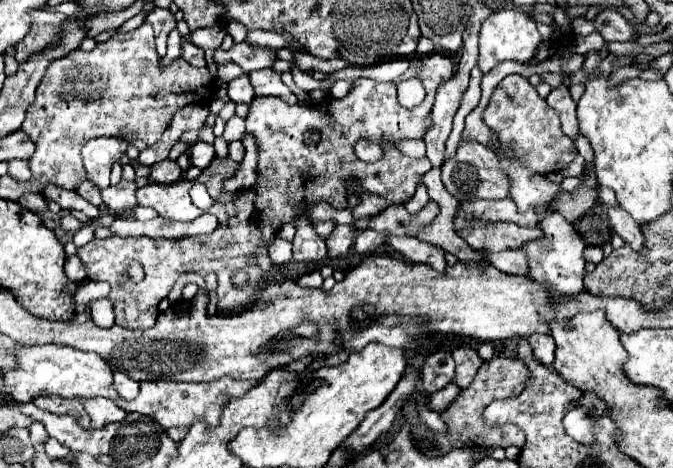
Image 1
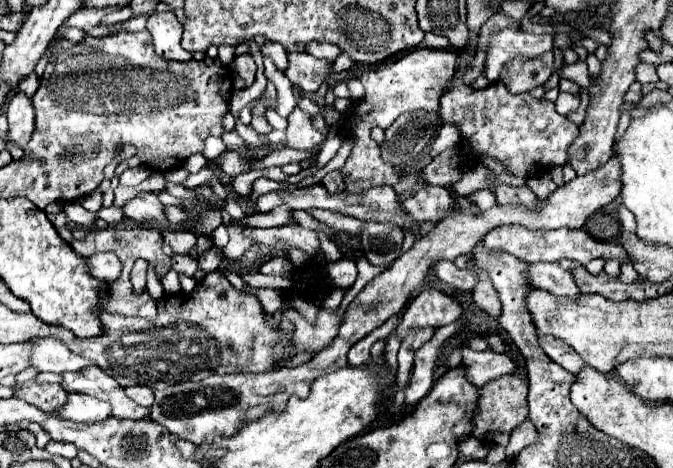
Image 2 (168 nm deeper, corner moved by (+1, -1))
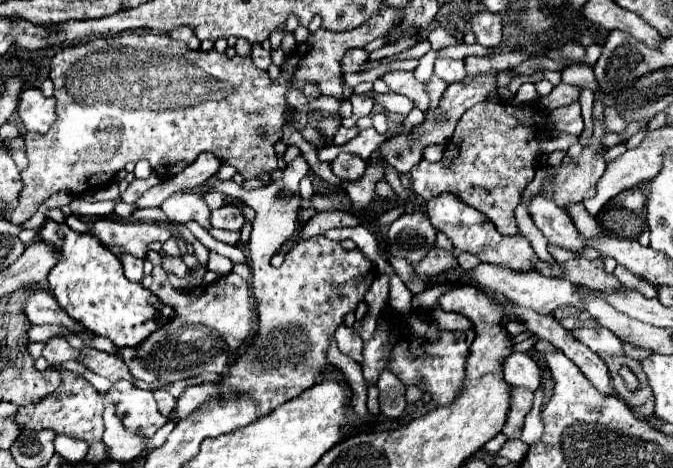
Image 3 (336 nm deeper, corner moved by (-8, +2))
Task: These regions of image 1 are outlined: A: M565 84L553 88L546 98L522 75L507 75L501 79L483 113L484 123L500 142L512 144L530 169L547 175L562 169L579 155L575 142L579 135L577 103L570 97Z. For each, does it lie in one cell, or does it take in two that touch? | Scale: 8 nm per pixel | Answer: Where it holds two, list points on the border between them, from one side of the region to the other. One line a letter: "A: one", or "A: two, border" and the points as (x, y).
A: two, border (545, 98), (547, 104), (557, 115), (561, 130), (575, 141)

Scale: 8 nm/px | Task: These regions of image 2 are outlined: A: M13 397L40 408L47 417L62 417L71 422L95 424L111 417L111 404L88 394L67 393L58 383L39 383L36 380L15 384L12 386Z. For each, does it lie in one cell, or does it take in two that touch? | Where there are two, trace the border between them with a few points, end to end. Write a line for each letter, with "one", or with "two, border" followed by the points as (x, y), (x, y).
A: two, border (67, 393), (65, 403), (61, 407), (46, 413)

